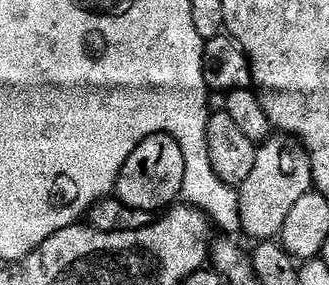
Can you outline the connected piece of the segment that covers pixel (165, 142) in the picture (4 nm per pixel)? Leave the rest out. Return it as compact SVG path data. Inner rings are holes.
M150 136L142 140L124 162L114 195L133 210L159 214L182 197L184 182L185 154L181 154L181 146L171 136Z

